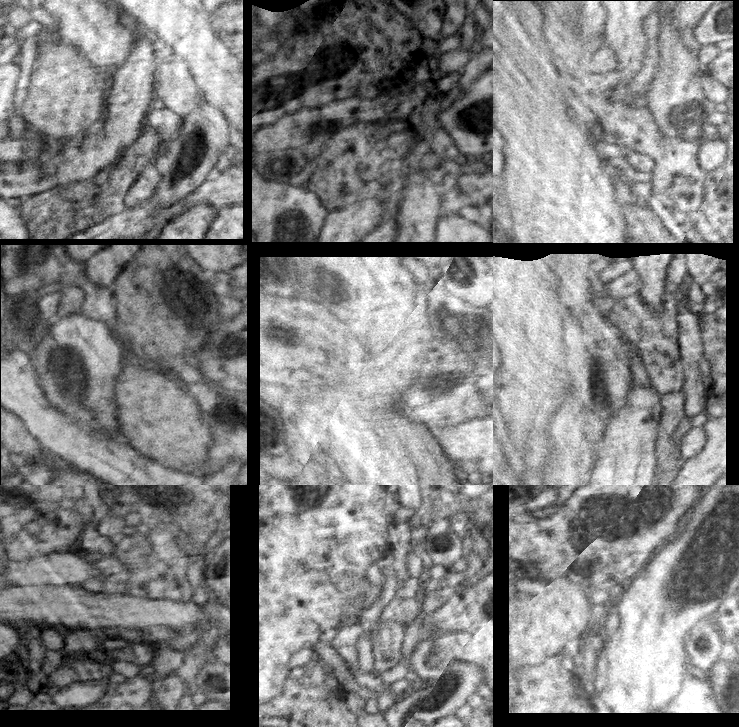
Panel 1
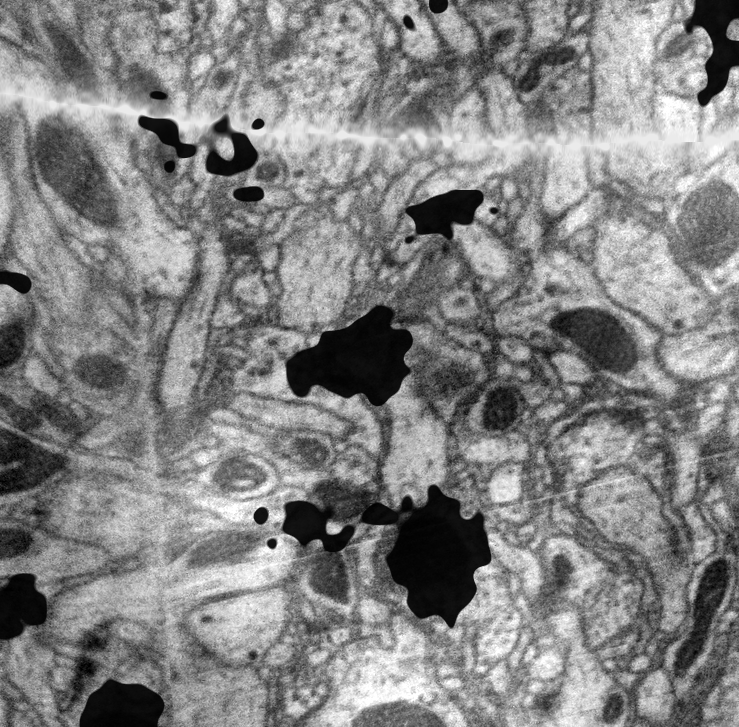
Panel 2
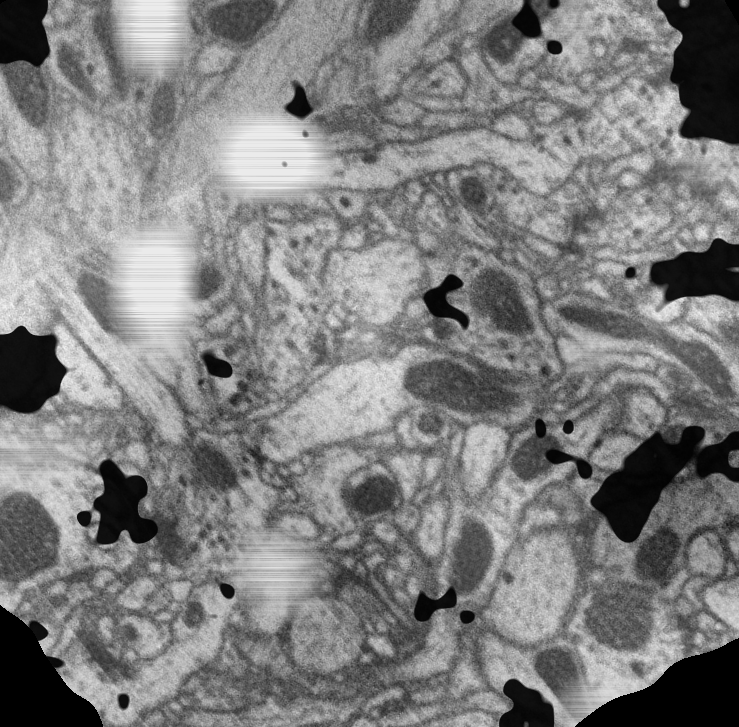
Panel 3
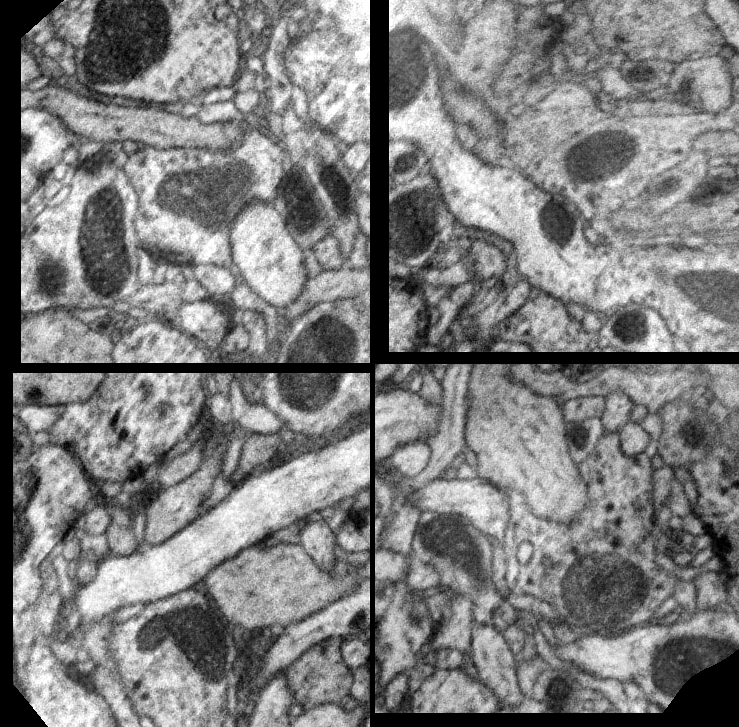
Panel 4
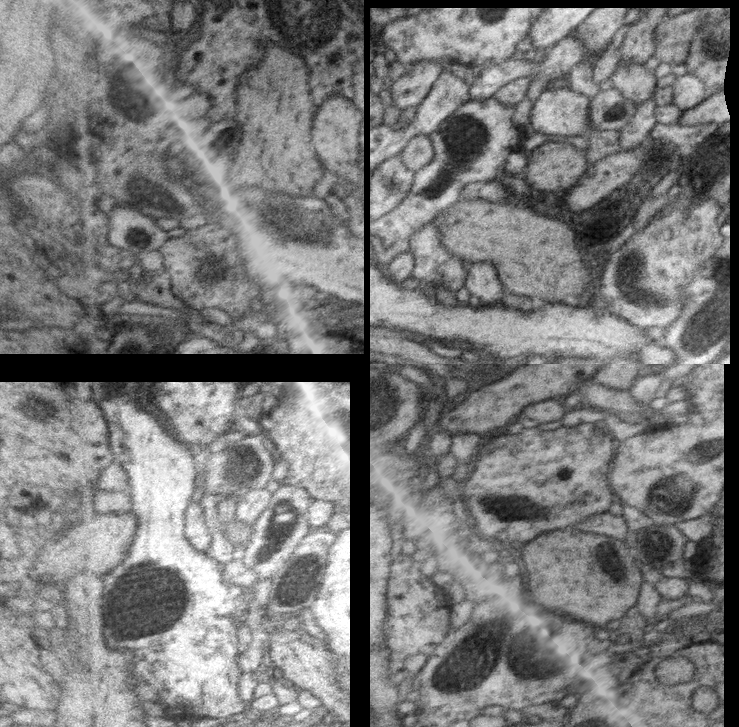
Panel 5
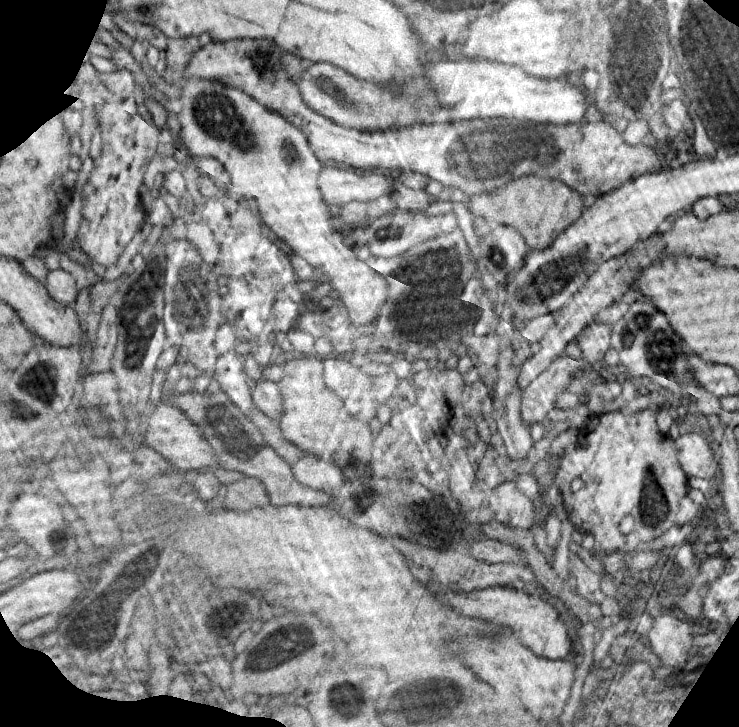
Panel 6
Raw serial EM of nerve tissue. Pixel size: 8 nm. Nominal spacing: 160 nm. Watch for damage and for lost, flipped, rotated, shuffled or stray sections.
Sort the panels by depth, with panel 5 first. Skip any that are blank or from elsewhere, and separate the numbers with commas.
5, 4, 2, 3, 1, 6

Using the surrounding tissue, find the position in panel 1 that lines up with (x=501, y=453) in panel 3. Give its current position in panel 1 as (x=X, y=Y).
(x=8, y=357)

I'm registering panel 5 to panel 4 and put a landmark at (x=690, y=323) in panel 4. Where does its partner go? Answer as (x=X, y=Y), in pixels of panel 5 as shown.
(x=86, y=193)

